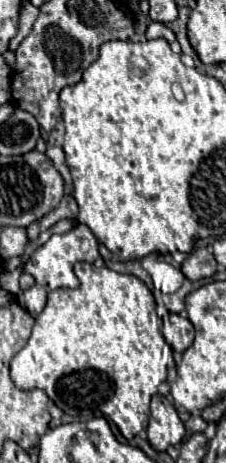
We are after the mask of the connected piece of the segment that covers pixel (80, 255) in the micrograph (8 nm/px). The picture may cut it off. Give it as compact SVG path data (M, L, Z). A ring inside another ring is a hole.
M77 224L71 232L67 234L51 234L51 238L39 246L29 262L25 264L25 272L29 272L37 282L33 288L25 290L21 294L21 302L23 306L33 314L37 316L43 308L45 308L45 302L47 302L47 294L55 288L77 288L79 286L79 280L77 276L73 274L73 266L75 262L95 262L99 258L99 250L97 250L97 238L93 236L93 232L85 226L85 224Z

